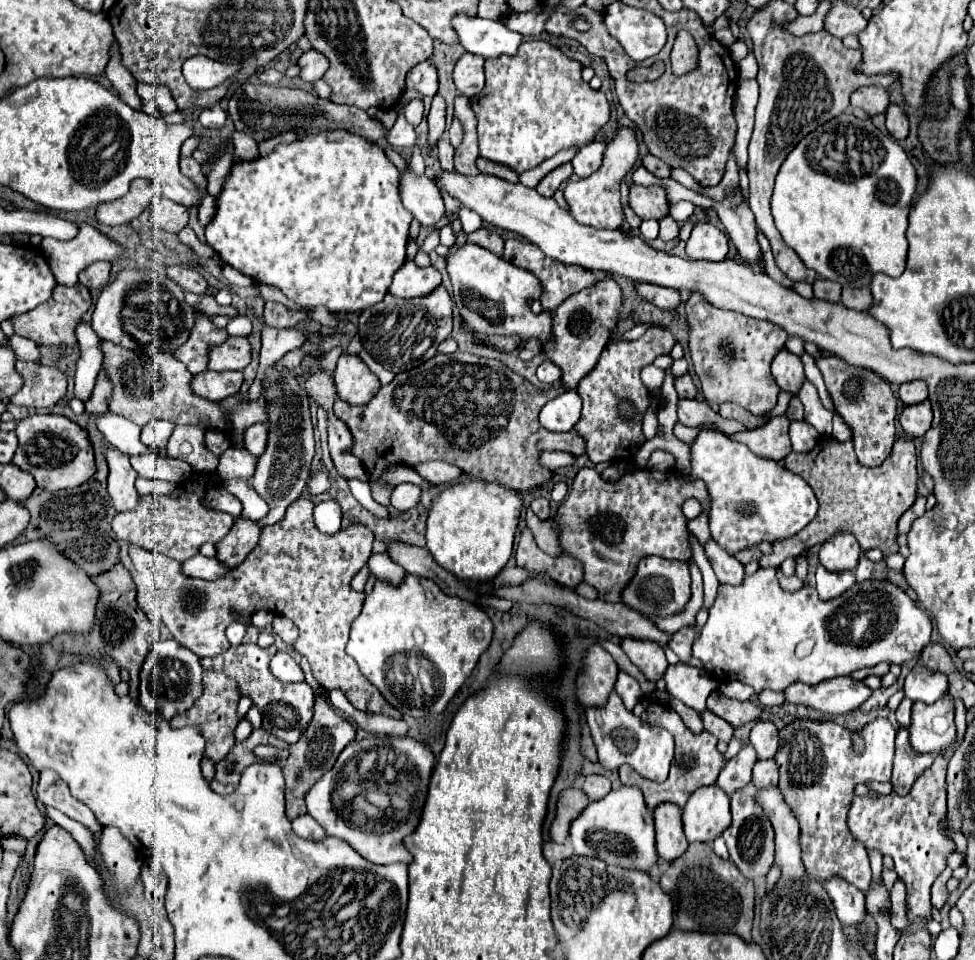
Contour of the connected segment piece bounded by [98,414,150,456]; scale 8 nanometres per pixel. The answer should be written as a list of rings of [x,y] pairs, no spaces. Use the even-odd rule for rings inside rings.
[[[104,414],[98,418],[98,428],[106,436],[110,444],[114,444],[120,452],[128,456],[136,456],[150,452],[142,442],[140,442],[140,426],[134,422],[126,420],[124,416],[118,414]]]

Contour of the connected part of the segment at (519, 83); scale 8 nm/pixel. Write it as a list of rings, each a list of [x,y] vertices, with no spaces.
[[[542,40],[522,42],[514,56],[502,54],[498,58],[488,58],[484,64],[486,86],[478,96],[470,98],[470,106],[478,120],[480,156],[522,174],[564,148],[582,148],[592,142],[596,132],[610,120],[610,104],[602,92],[592,90],[590,84],[582,80],[582,68],[584,66],[578,60],[568,58],[564,52]]]

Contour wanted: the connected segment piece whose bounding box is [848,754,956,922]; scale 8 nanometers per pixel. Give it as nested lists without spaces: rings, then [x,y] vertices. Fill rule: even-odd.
[[[938,754],[934,758],[934,764],[916,780],[916,784],[912,786],[912,792],[908,792],[906,796],[898,796],[894,792],[886,794],[886,796],[878,794],[876,798],[854,796],[850,812],[848,812],[848,828],[854,834],[854,838],[858,842],[862,842],[866,846],[866,850],[878,850],[880,854],[892,856],[892,860],[896,864],[896,872],[898,872],[900,880],[904,880],[906,890],[908,890],[910,922],[914,922],[916,916],[930,916],[930,910],[932,910],[930,886],[938,878],[938,874],[946,868],[948,854],[952,854],[956,850],[952,838],[946,836],[944,830],[940,828],[940,822],[946,818],[946,766],[948,766],[948,758]]]

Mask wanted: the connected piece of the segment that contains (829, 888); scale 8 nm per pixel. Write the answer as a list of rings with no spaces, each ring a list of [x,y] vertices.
[[[832,876],[832,880],[822,880],[822,886],[828,892],[836,916],[842,924],[860,924],[864,920],[866,908],[862,890],[856,890],[846,880],[840,880],[840,876]]]

